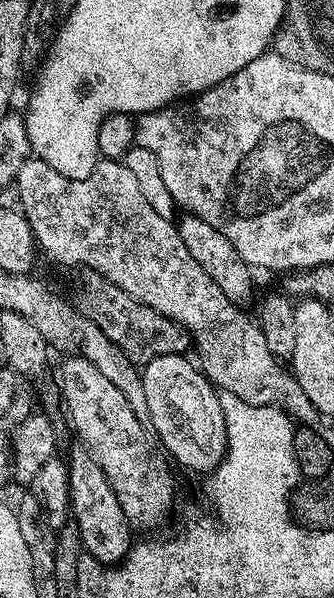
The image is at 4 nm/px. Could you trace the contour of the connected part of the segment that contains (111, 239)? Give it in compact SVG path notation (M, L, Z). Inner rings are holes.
M30 158L18 167L16 192L21 199L19 207L28 218L38 245L44 251L46 248L61 264L82 264L82 269L98 272L103 278L115 282L115 286L119 286L119 290L127 293L132 300L151 306L190 333L195 348L201 351L199 367L214 389L235 394L235 398L248 404L280 408L294 421L305 426L318 423L315 406L311 406L307 394L303 394L303 386L299 386L292 371L268 349L260 323L256 319L248 320L241 313L244 311L232 304L227 294L223 294L223 290L211 282L207 270L203 270L203 266L191 258L187 246L183 246L176 223L170 217L158 214L155 206L147 202L135 174L127 170L125 163L101 158L87 178L72 180L59 174L59 170L47 166L47 162Z

